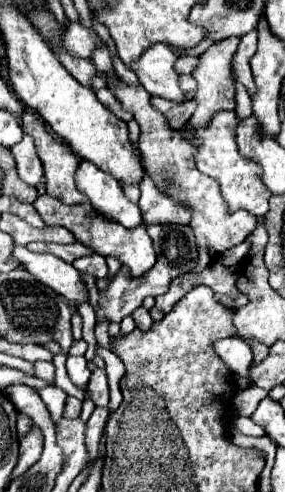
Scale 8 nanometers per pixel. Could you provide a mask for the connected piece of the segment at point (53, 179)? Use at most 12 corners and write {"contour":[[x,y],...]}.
{"contour":[[25,112],[21,124],[35,140],[47,194],[65,204],[89,204],[75,186],[81,162],[69,146]]}

